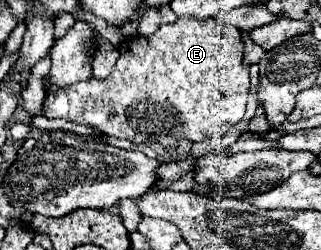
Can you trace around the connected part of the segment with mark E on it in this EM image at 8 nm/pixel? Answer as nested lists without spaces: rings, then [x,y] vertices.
[[[213,17],[205,21],[177,19],[173,25],[159,27],[153,35],[125,37],[117,51],[119,59],[109,77],[91,77],[71,87],[51,87],[43,101],[43,117],[63,117],[79,125],[95,127],[109,137],[129,139],[133,143],[159,143],[163,147],[175,147],[181,141],[199,143],[207,137],[221,137],[243,119],[251,83],[249,69],[243,65],[243,39],[237,27],[219,25]]]

